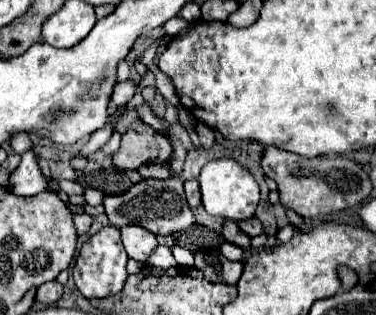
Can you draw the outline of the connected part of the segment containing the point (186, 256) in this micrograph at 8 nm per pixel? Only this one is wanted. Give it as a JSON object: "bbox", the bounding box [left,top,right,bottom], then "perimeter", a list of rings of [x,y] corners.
{"bbox":[173,245,195,267],"perimeter":[[[175,245],[175,247],[173,247],[173,255],[175,255],[175,261],[177,261],[179,265],[183,265],[183,267],[193,267],[193,263],[195,263],[195,255],[193,255],[191,251],[187,251],[185,247]]]}

